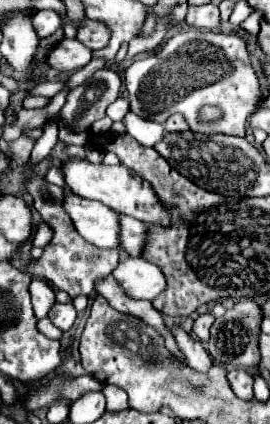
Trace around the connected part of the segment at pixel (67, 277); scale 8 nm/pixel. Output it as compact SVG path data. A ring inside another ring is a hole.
M25 173L25 189L27 193L41 193L33 195L33 205L47 221L47 225L53 229L53 239L51 243L43 249L43 255L39 259L33 259L27 267L27 273L33 277L43 277L47 279L55 289L61 289L69 293L71 297L77 295L93 295L93 279L97 275L105 275L105 271L113 271L119 265L119 255L117 251L101 251L97 247L91 247L73 227L73 221L69 215L63 211L63 187L57 187L53 183L47 183L43 175L35 173ZM89 255L97 255L97 263L89 263Z

